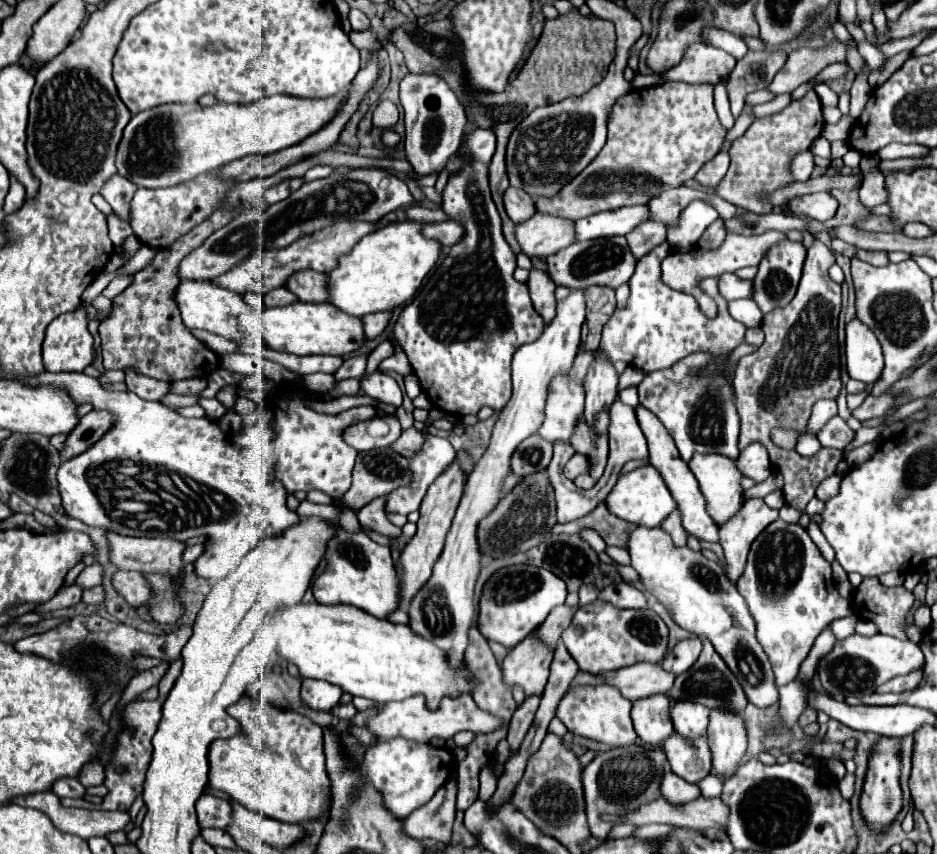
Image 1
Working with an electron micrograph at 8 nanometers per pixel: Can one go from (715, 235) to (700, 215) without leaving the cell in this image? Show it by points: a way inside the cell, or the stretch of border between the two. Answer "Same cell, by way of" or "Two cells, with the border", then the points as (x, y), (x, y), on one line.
Two cells, with the border (697, 247), (698, 241), (700, 240), (702, 234), (706, 231), (706, 228), (708, 228), (708, 226), (710, 226), (712, 222), (718, 220), (719, 217)

